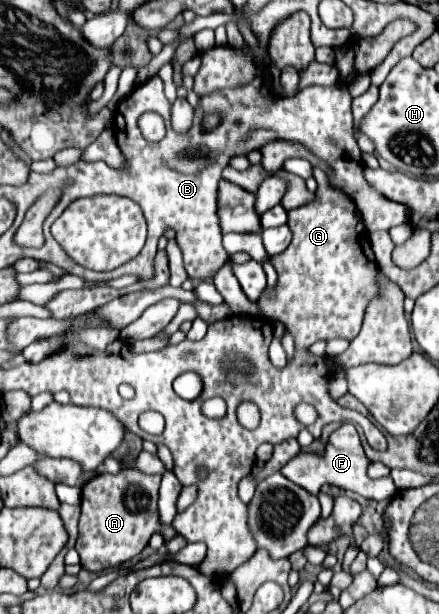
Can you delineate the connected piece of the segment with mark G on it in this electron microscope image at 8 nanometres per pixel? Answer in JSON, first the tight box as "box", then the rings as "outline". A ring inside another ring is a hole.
{"box":[258,170,380,350],"outline":[[[316,170],[316,178],[318,200],[288,210],[292,242],[282,254],[272,256],[278,284],[258,300],[264,318],[278,320],[288,328],[296,350],[308,350],[318,340],[354,340],[362,328],[368,302],[380,294],[378,264],[366,238],[368,232],[356,218],[356,204],[334,188],[322,170]],[[310,264],[320,266],[310,272]]]}

